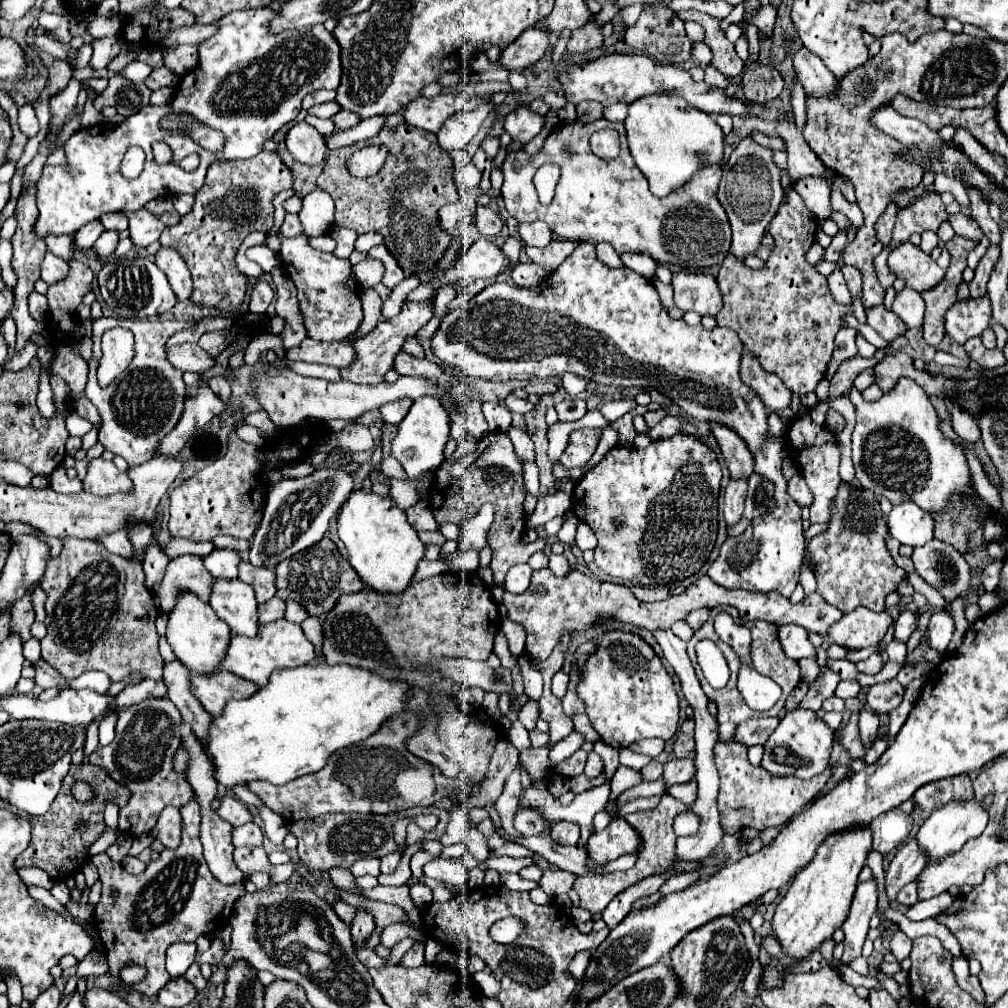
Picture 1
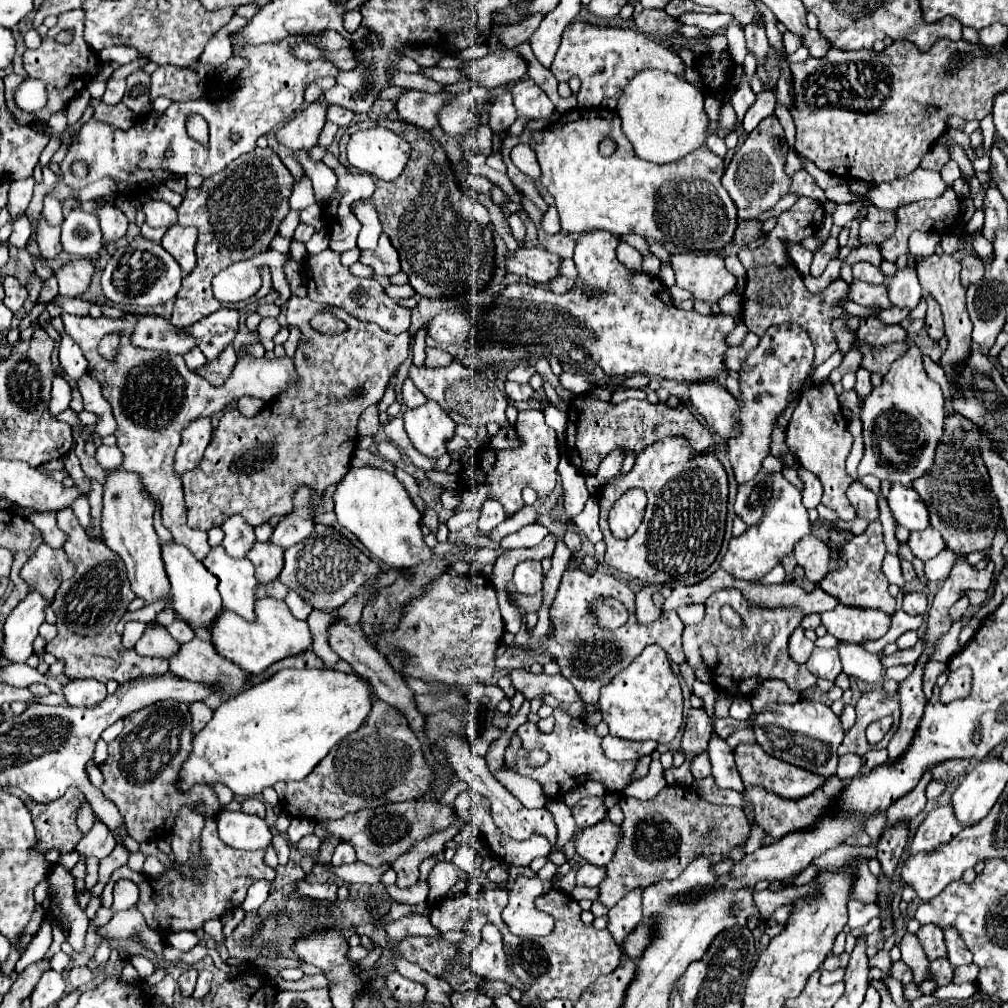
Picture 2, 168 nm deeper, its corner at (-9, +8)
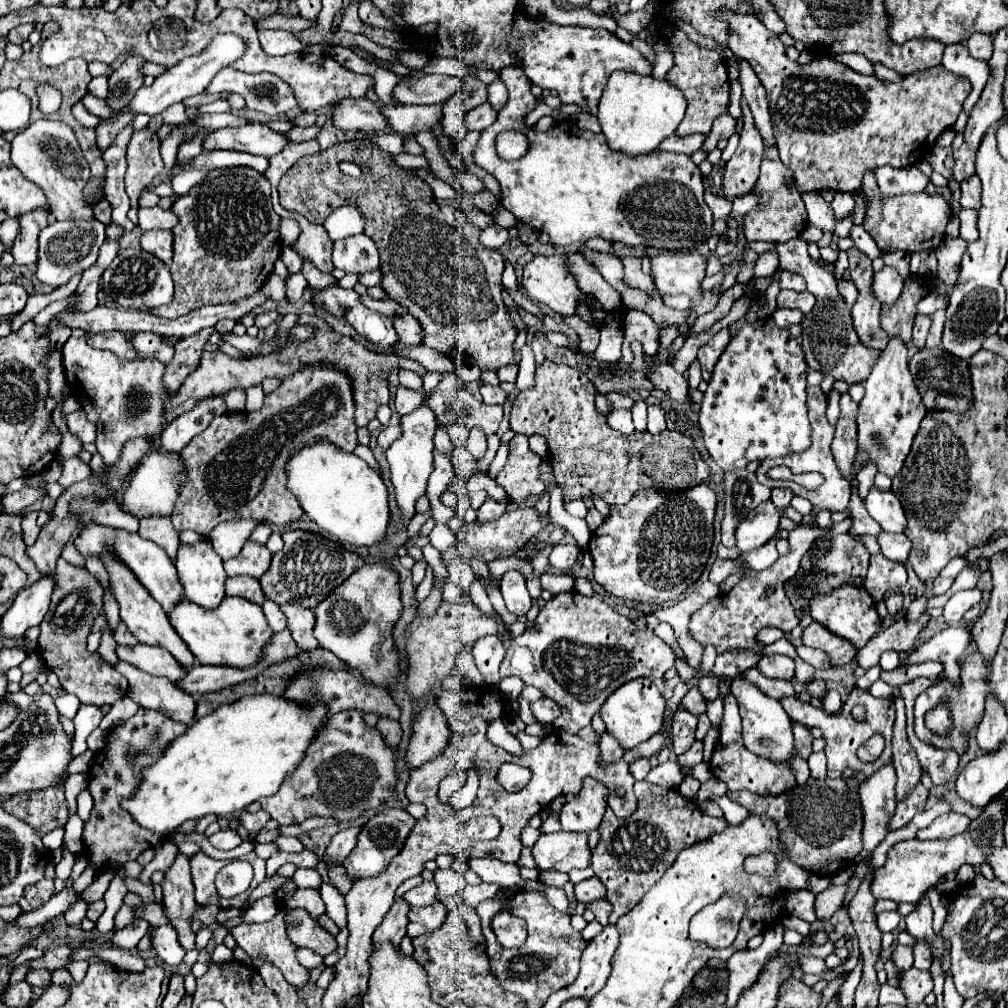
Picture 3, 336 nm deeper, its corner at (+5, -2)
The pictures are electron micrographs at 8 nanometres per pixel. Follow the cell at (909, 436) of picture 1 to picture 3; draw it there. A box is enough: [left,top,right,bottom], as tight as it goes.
[857,339,927,477]

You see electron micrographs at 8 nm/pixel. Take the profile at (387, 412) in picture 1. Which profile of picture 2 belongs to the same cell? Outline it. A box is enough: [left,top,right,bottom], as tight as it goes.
[403,379,427,407]

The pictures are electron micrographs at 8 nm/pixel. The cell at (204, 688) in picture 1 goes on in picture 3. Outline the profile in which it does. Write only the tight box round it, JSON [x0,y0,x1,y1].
[117,643,187,683]

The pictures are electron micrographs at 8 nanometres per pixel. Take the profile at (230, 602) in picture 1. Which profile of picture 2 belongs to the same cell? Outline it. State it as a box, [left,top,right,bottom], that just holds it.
[203,545,255,619]

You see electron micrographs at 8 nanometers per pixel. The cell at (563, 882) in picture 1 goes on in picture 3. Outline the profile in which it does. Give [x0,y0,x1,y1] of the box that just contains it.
[575,877,605,903]

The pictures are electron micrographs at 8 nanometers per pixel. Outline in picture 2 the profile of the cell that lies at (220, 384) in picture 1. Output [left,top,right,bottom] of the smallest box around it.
[195,343,237,385]

